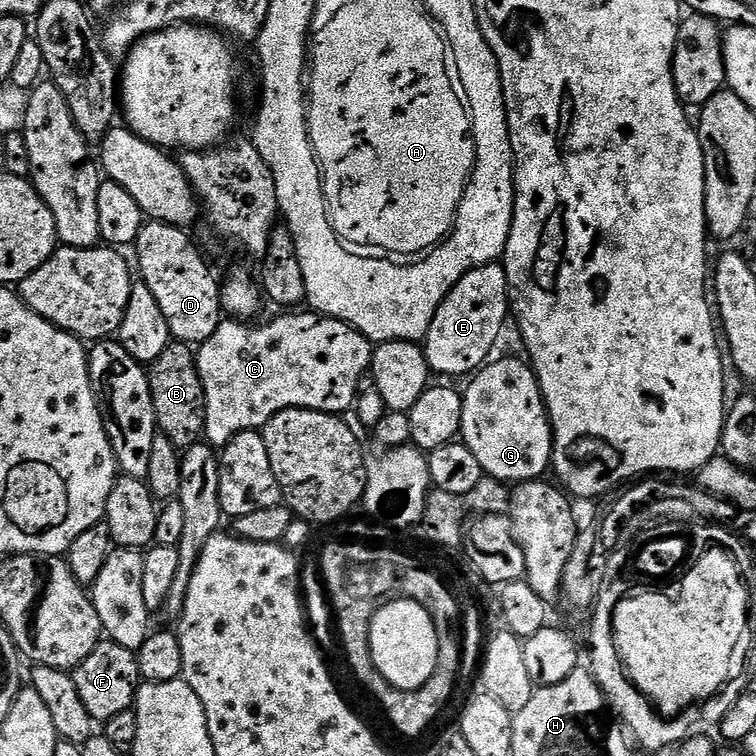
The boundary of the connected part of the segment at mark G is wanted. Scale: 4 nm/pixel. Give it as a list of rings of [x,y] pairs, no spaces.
[[[508,356],[505,360],[495,360],[479,369],[467,381],[468,389],[463,389],[462,443],[470,450],[470,454],[474,454],[474,458],[478,458],[478,466],[482,466],[485,477],[501,480],[508,486],[541,479],[545,475],[544,471],[549,471],[552,462],[552,421],[548,418],[548,408],[544,405],[544,395],[536,372],[524,358],[515,360]]]

